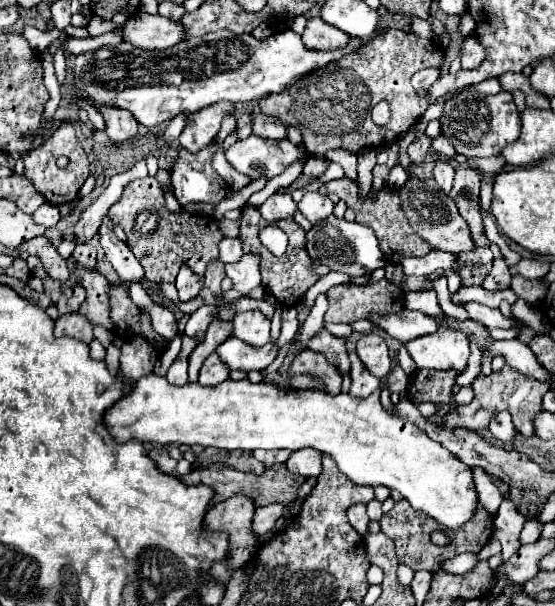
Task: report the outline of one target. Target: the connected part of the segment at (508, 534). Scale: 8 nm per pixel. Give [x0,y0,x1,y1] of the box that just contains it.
[494,495,526,561]

